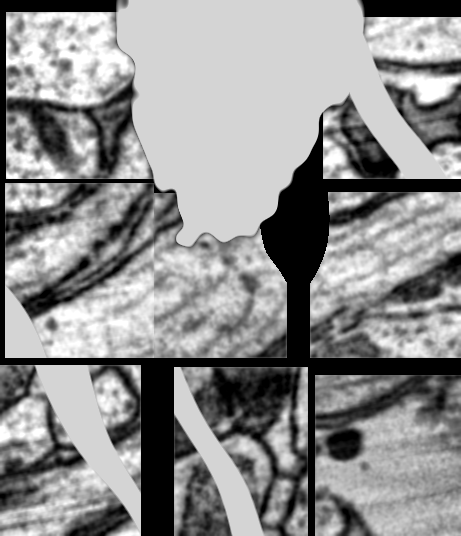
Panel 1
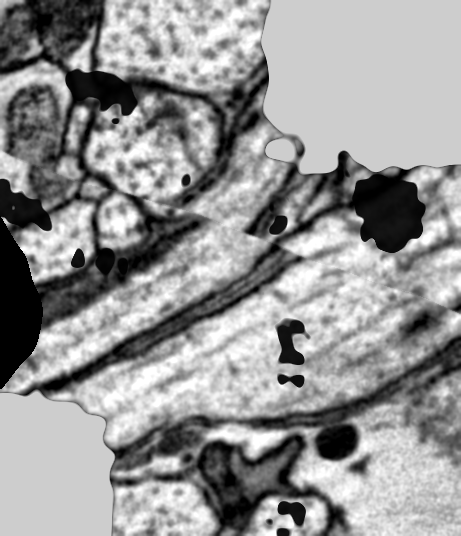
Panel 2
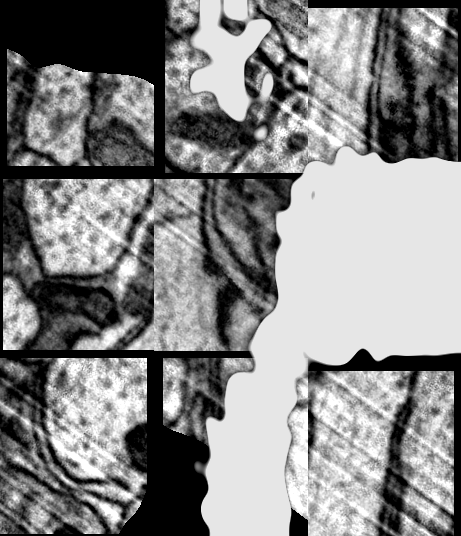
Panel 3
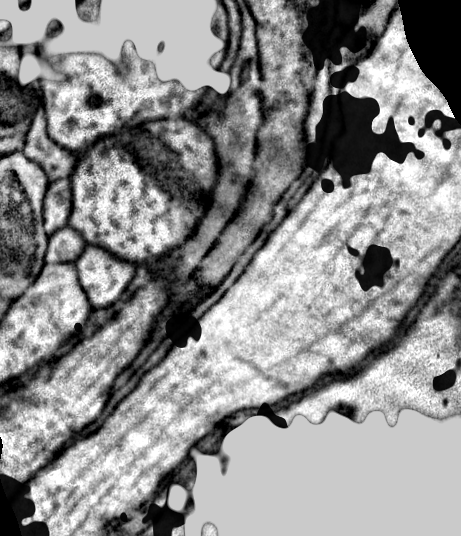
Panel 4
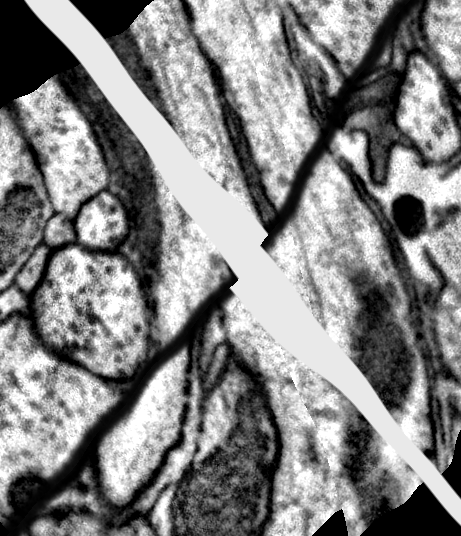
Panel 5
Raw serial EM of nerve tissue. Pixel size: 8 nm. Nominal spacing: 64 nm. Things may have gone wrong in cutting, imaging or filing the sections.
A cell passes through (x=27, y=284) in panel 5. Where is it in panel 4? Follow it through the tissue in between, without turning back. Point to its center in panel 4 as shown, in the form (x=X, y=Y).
(x=57, y=211)

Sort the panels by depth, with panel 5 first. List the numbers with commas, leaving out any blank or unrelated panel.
5, 2, 1, 3, 4

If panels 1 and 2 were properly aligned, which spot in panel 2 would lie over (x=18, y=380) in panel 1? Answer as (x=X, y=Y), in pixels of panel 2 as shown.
(x=67, y=188)

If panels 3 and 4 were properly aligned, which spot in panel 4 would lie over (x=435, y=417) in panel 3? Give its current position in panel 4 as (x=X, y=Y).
(x=55, y=416)

